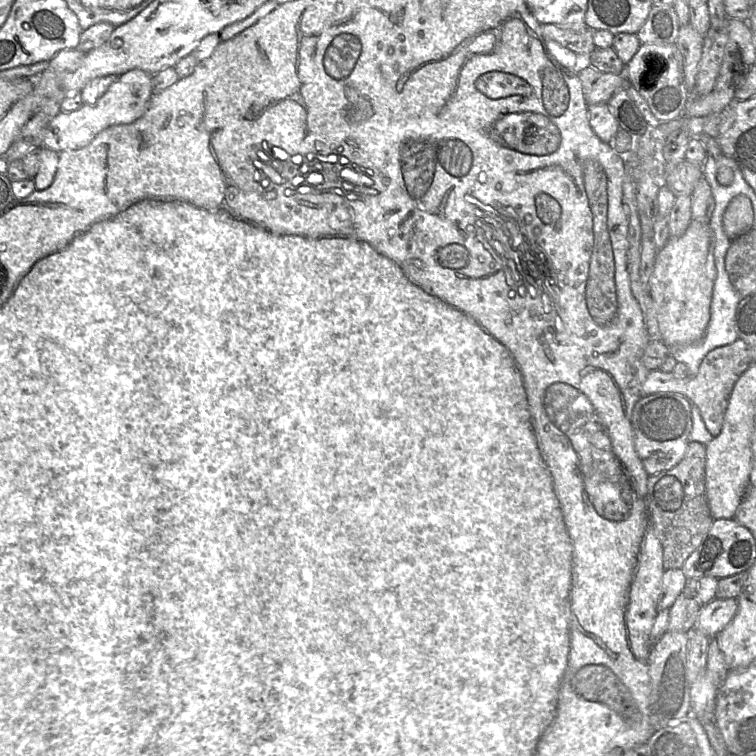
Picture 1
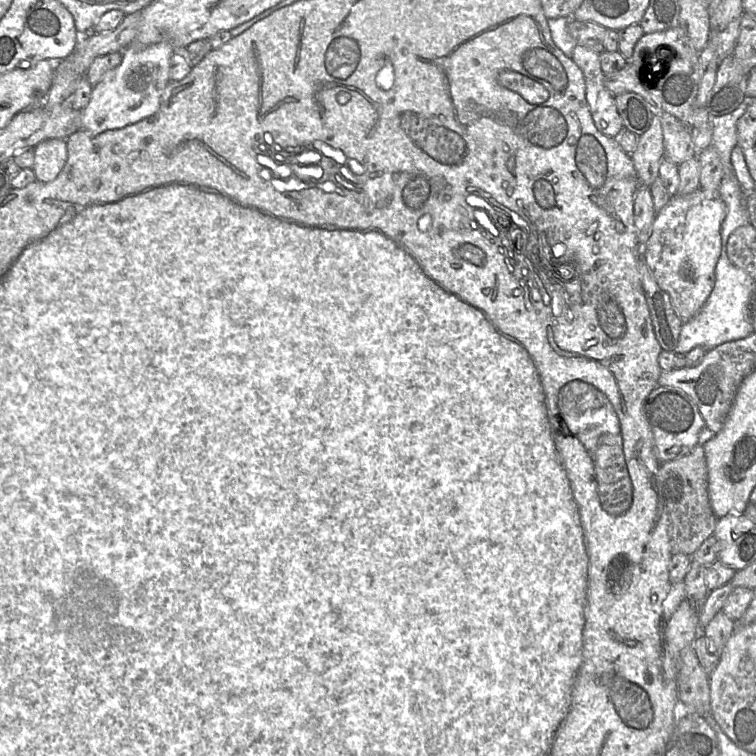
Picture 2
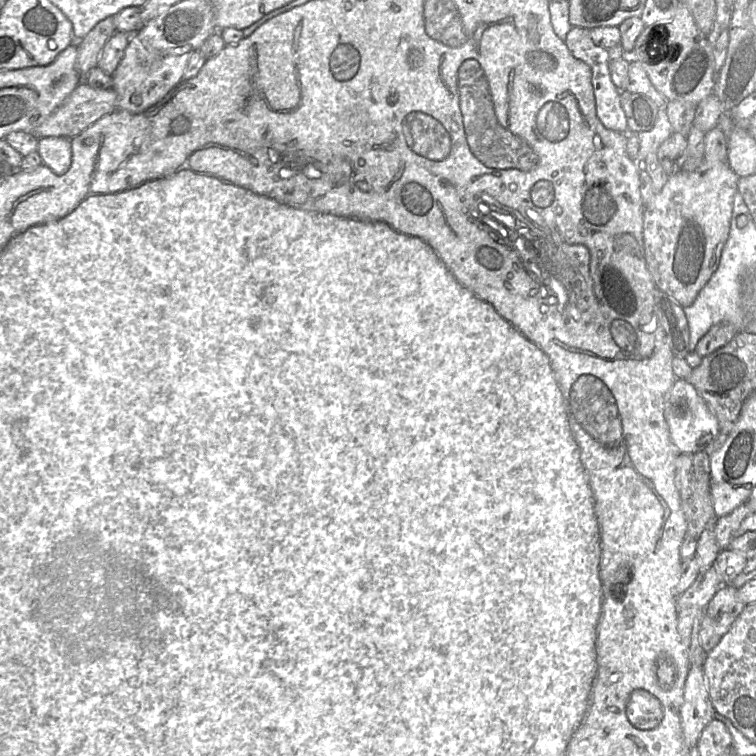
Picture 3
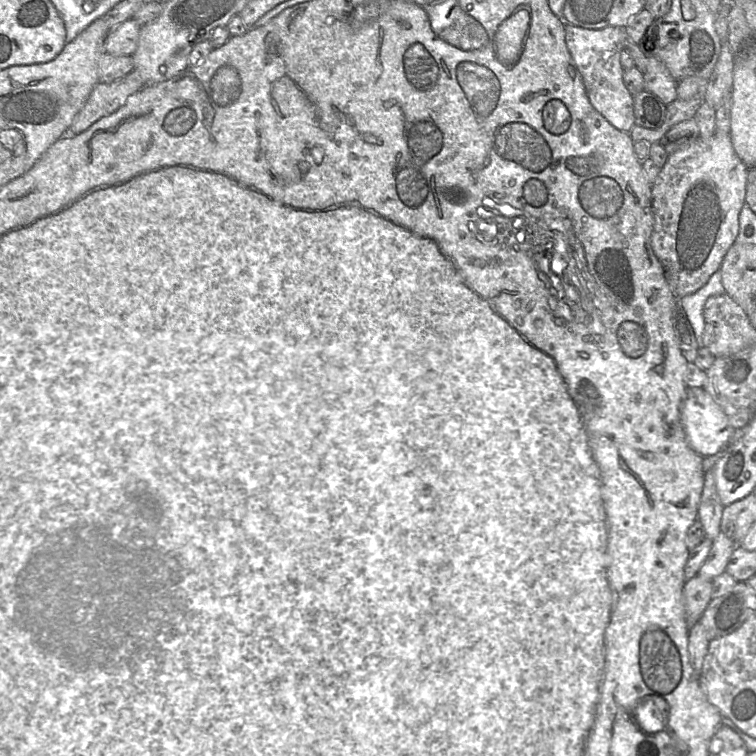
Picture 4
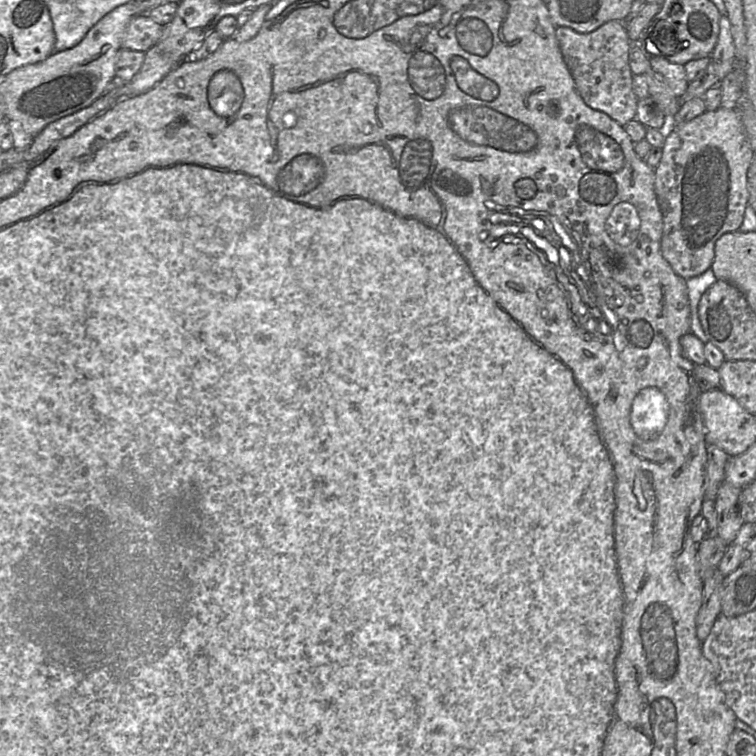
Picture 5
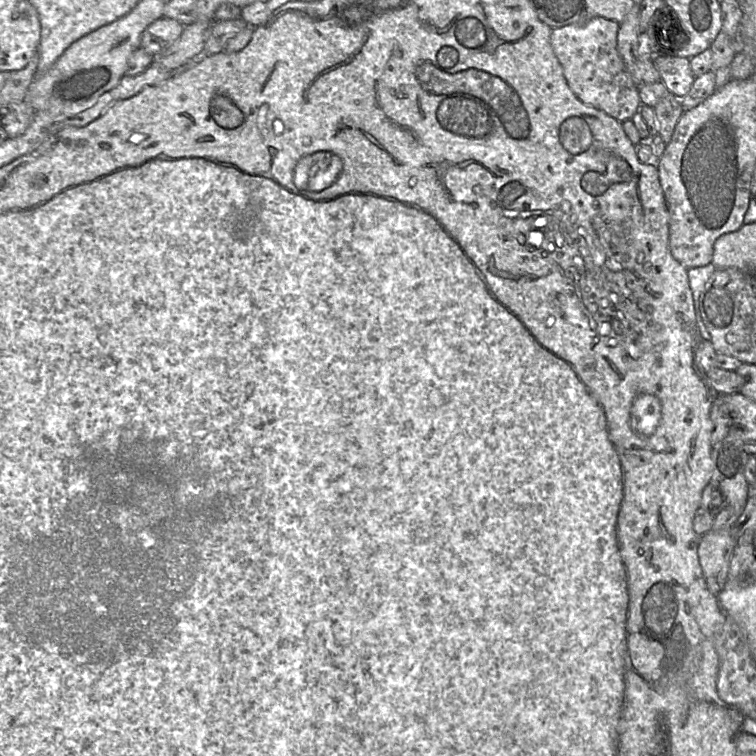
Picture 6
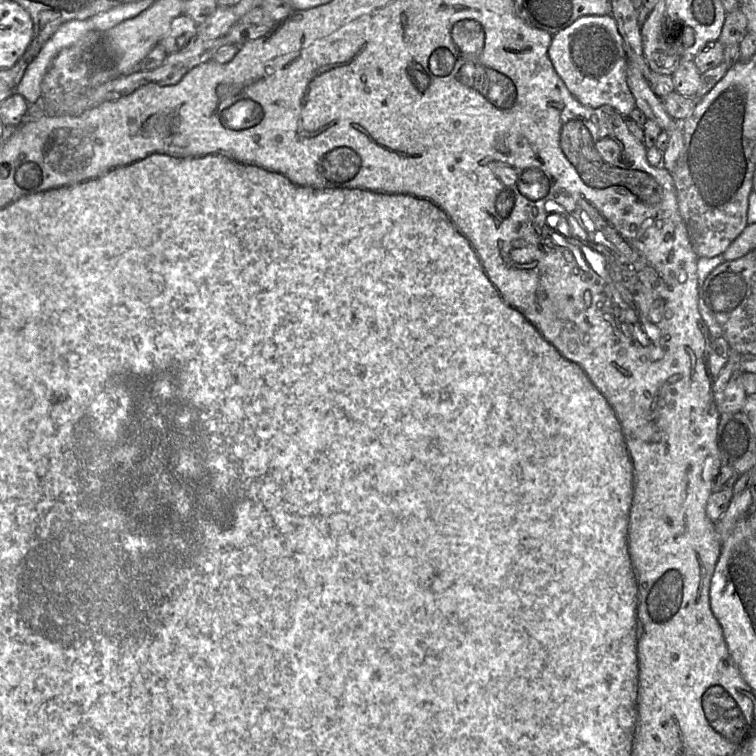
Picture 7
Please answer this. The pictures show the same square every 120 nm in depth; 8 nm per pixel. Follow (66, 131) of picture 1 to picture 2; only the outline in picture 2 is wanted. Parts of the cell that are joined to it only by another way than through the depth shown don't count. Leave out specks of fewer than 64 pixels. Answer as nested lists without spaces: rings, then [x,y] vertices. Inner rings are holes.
[[[166,42],[125,49],[122,62],[93,87],[90,102],[81,111],[80,130],[98,135],[154,115],[160,108],[162,94],[170,82],[170,62],[174,53],[173,47]]]

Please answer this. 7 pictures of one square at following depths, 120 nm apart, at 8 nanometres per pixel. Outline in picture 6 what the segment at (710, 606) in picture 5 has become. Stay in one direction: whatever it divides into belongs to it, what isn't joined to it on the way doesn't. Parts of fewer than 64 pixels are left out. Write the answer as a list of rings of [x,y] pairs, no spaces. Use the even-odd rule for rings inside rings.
[[[729,529],[710,530],[701,536],[698,556],[709,591],[716,597],[723,590],[736,546]]]

